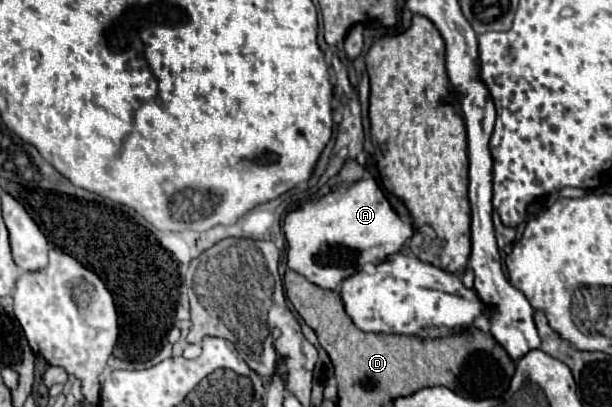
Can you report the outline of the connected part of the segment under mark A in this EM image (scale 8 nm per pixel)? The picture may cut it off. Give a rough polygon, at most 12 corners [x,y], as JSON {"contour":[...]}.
{"contour":[[367,176],[289,210],[287,266],[335,290],[413,226]]}

